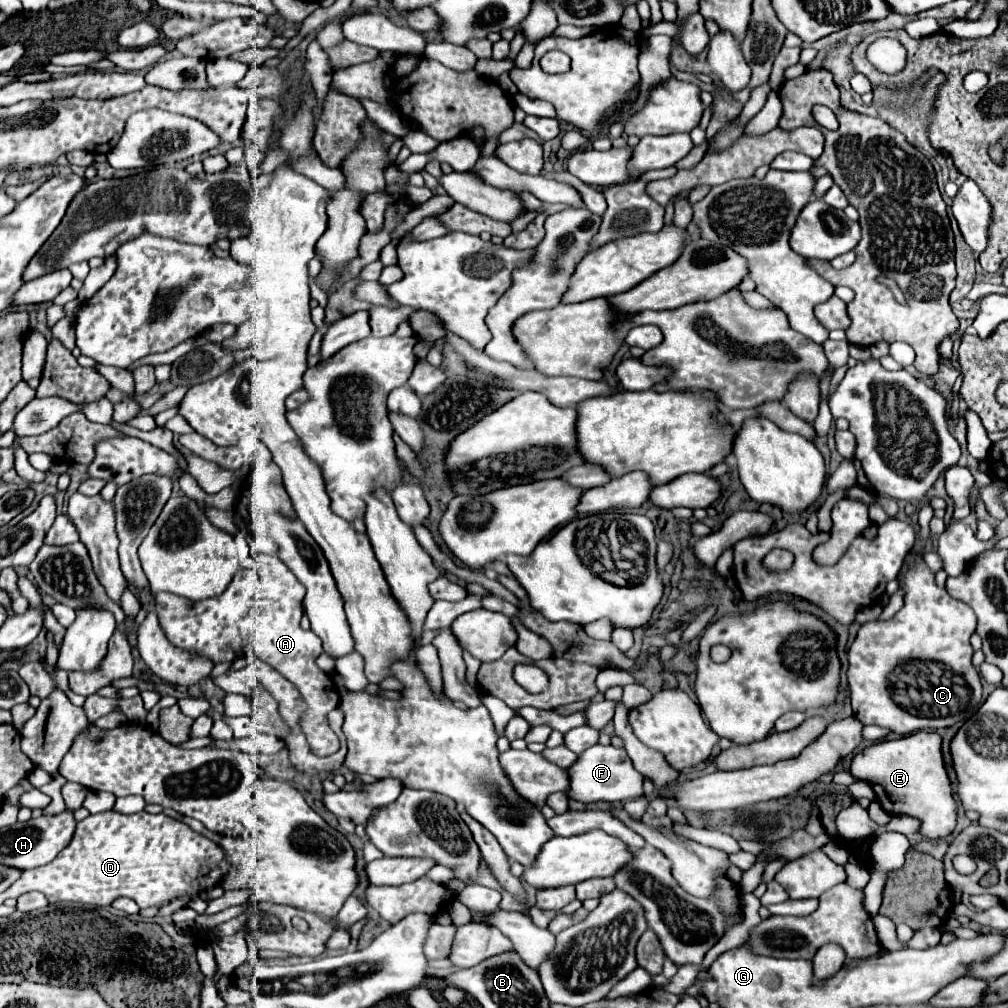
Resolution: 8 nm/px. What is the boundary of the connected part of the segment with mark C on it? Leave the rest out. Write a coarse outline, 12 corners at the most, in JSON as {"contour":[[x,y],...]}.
{"contour":[[920,552],[848,650],[854,716],[900,736],[976,714],[976,614]]}

